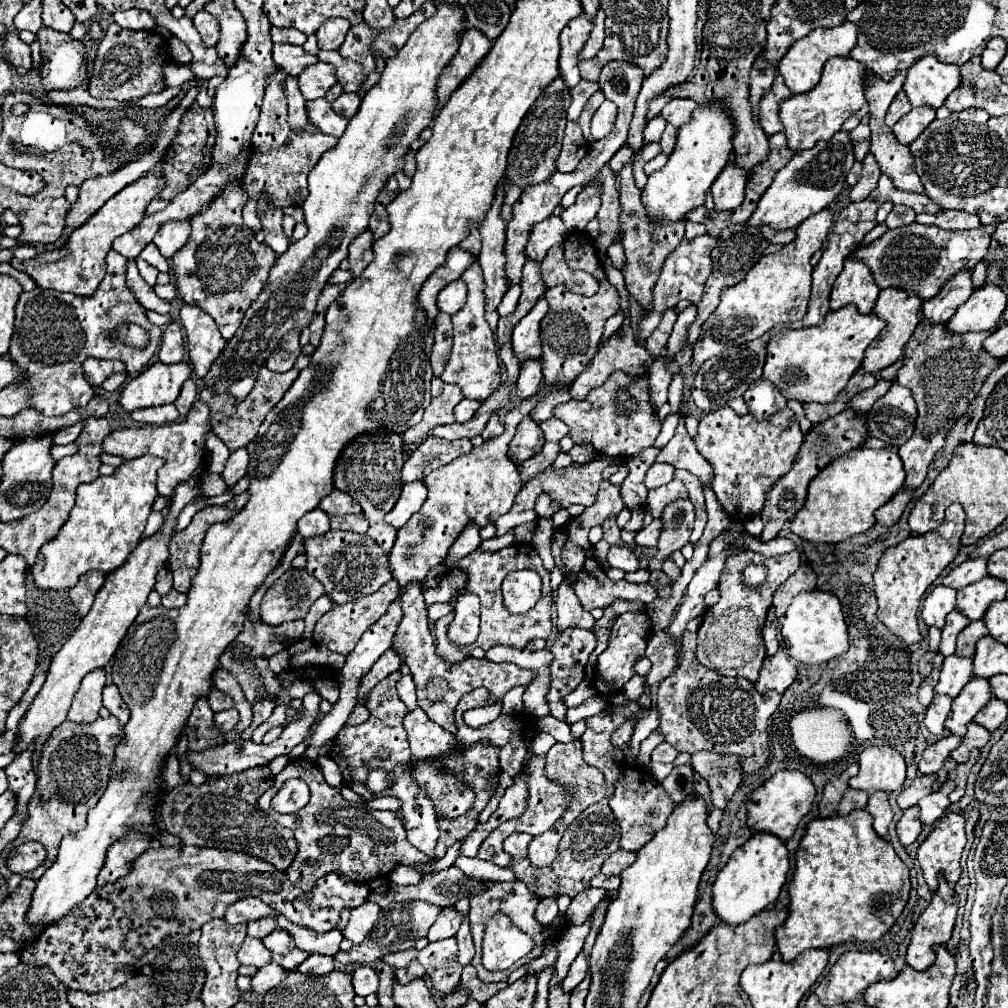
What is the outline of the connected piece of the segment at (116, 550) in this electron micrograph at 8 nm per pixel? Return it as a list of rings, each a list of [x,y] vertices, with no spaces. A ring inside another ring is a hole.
[[[143,455],[123,463],[109,477],[97,477],[93,483],[79,485],[69,519],[59,529],[59,535],[41,549],[37,563],[31,567],[37,587],[71,589],[79,577],[91,569],[103,573],[119,569],[141,541],[145,521],[157,497],[157,469],[163,467],[163,463],[161,457]]]

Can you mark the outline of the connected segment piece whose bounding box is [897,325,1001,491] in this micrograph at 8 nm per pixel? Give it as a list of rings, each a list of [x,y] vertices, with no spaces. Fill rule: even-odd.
[[[919,325],[911,341],[907,343],[907,361],[897,375],[897,383],[913,393],[919,417],[915,421],[915,431],[911,439],[899,447],[899,457],[907,473],[903,485],[905,491],[917,489],[925,481],[929,463],[943,447],[945,435],[955,425],[955,421],[965,415],[987,375],[1001,363],[995,357],[987,357],[985,349],[981,349],[981,343],[987,335],[991,333],[965,333],[965,337],[949,337],[945,333],[945,325],[941,329],[925,329],[925,325]]]

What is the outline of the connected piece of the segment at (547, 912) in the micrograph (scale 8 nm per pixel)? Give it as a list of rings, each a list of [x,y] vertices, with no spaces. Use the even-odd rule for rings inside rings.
[[[547,897],[547,899],[541,899],[541,901],[539,901],[537,911],[535,911],[537,921],[541,921],[543,925],[545,925],[545,923],[549,925],[557,915],[559,915],[559,909],[557,909],[557,897]]]

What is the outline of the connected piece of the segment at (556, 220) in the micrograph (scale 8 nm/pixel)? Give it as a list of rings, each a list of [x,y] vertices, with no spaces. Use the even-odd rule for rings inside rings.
[[[547,217],[531,231],[531,237],[527,243],[529,259],[541,263],[547,255],[547,249],[551,249],[555,243],[561,243],[567,235],[569,235],[569,229],[563,225],[561,217]]]

